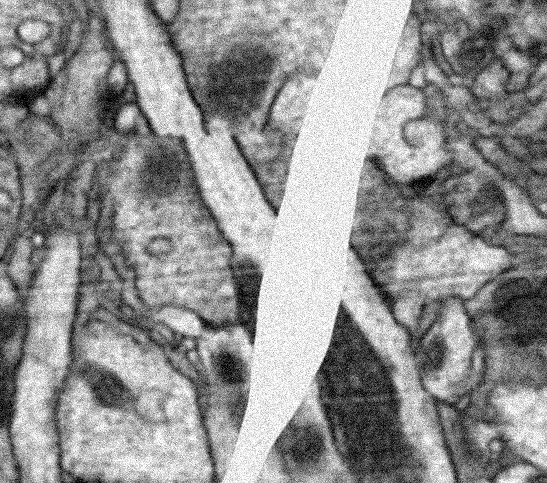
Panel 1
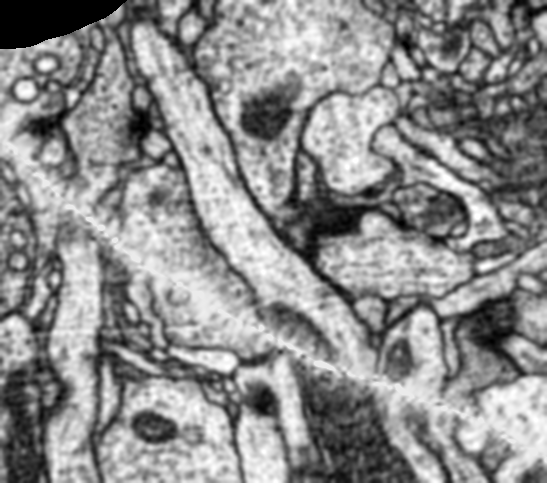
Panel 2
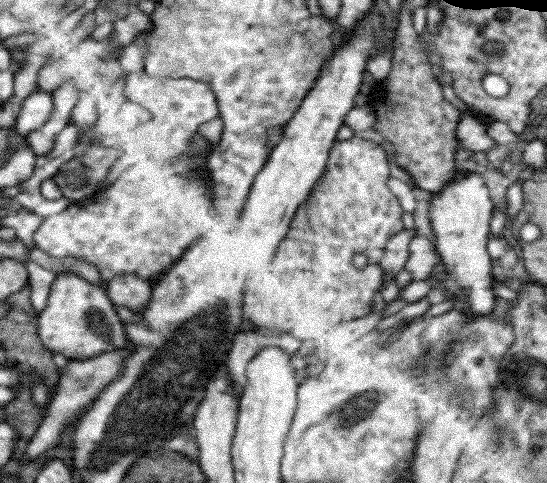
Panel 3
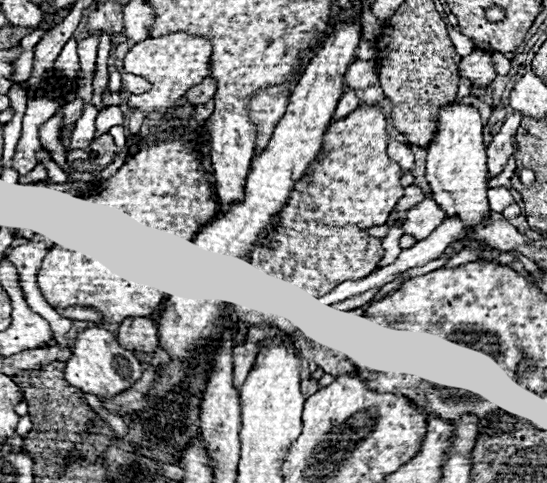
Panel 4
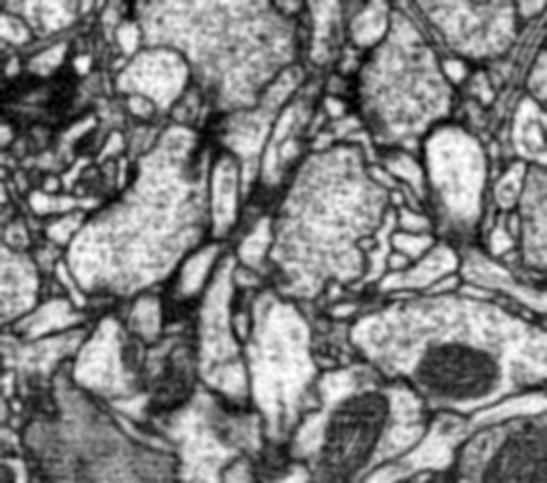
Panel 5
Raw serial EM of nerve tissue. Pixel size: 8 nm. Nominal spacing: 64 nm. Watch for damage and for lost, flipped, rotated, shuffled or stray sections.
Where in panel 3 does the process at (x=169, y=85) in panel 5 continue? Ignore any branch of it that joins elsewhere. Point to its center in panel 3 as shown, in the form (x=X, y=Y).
(x=181, y=104)

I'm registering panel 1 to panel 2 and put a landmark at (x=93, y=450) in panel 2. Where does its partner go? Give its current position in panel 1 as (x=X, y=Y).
(x=55, y=407)

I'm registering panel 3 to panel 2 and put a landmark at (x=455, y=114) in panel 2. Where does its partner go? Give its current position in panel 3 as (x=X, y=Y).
(x=50, y=68)

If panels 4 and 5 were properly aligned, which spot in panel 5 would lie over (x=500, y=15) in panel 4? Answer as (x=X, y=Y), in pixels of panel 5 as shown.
(x=488, y=27)

